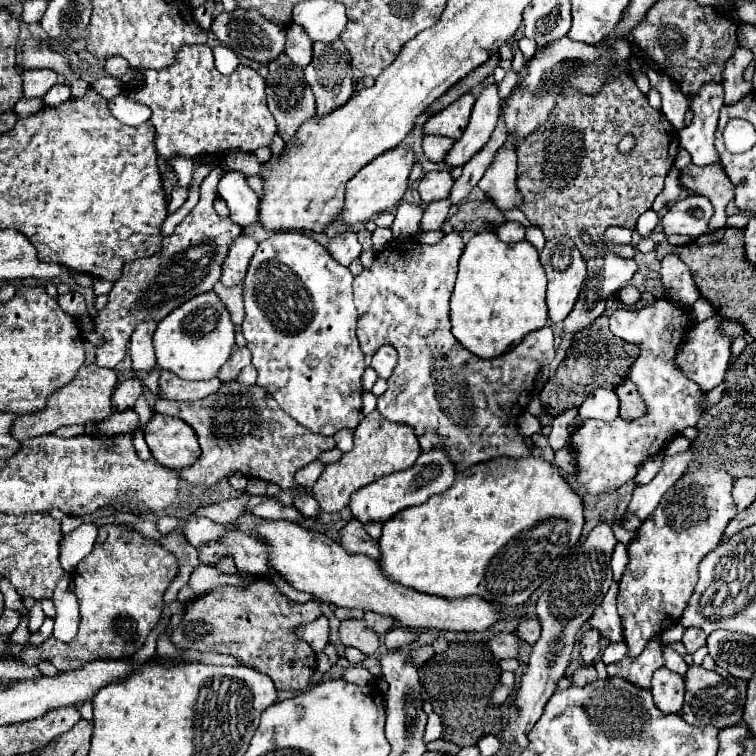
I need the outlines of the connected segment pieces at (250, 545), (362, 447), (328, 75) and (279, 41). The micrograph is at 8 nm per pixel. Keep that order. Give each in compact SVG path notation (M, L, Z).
M232 526L218 540L210 540L198 548L200 564L214 566L218 560L226 556L230 556L236 562L238 570L252 572L258 576L266 576L266 572L270 572L266 544L258 538L244 534L236 526Z
M374 410L372 414L364 416L362 422L358 424L358 428L354 432L354 448L350 452L342 454L342 458L338 462L328 464L324 468L322 476L312 486L312 494L316 496L316 500L324 512L340 512L348 506L350 496L358 488L362 488L386 474L410 468L418 456L420 456L420 444L416 440L414 430L404 424L388 422L378 410Z
M338 38L336 42L314 42L314 54L312 62L304 68L306 82L310 84L314 96L316 96L316 110L318 114L328 114L336 108L340 108L344 102L350 100L354 94L354 84L352 84L352 64L350 64L350 54L344 46L344 42Z
M236 8L232 12L222 12L214 18L210 30L224 46L228 46L236 54L240 54L244 58L250 58L250 60L256 60L260 64L268 64L284 52L284 42L286 42L284 28L268 22L262 14L258 14L258 10Z

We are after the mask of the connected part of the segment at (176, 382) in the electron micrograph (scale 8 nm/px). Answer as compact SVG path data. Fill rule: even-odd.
M164 370L158 378L158 388L160 388L158 398L164 398L164 400L200 400L218 392L220 380L212 378L202 382L188 382Z

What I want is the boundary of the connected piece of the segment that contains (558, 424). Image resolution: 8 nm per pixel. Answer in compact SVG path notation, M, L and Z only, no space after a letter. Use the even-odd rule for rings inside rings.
M562 412L560 416L554 418L552 432L548 436L548 442L550 442L552 450L560 450L560 448L566 448L570 444L570 436L572 436L572 432L568 430L570 420L572 420L572 416L568 416L568 412Z

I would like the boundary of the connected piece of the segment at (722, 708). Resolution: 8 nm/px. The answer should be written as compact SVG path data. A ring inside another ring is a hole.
M692 664L684 674L686 698L682 706L682 718L692 726L716 726L718 730L734 726L742 720L744 700L746 700L746 682L734 676L722 678L716 672L708 672L702 666Z

